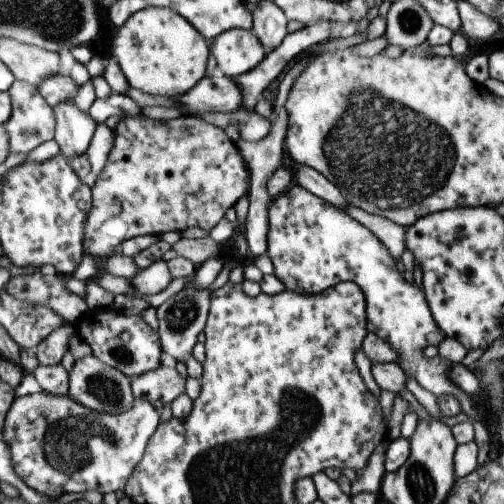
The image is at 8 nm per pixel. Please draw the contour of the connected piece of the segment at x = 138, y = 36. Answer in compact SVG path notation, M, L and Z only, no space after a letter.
M172 8L140 10L123 28L108 33L112 35L109 57L117 58L133 88L152 95L177 97L187 94L206 78L205 70L211 56L207 39L187 17Z

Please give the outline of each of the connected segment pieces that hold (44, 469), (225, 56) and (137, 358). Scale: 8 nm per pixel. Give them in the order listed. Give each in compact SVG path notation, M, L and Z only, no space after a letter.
M39 391L15 400L1 436L10 445L16 472L39 494L48 496L51 500L63 494L83 494L87 490L96 490L106 495L119 490L125 492L133 472L145 456L151 436L157 432L162 422L160 414L161 411L153 408L152 402L137 398L131 410L125 410L121 414L101 414L73 400L70 395L53 396Z
M233 28L219 35L212 44L218 68L228 77L246 74L266 59L263 42L252 30Z
M115 309L87 310L76 323L76 329L99 360L111 368L117 368L130 379L162 366L162 339L160 334L143 320L143 316L125 316L123 313L115 312Z

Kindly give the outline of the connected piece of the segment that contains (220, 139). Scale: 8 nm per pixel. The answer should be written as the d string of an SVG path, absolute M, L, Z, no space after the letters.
M143 114L123 117L115 127L115 146L109 153L107 166L92 188L84 252L94 257L98 275L101 262L111 258L127 239L141 235L164 236L171 231L182 233L191 227L210 232L245 194L250 194L251 181L252 174L242 149L223 128L213 126L203 117L181 114L168 121L152 120Z

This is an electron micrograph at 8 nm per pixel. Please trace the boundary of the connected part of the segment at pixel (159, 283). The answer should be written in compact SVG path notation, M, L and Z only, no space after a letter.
M162 259L155 261L128 282L141 296L150 296L163 292L175 279L167 262Z

